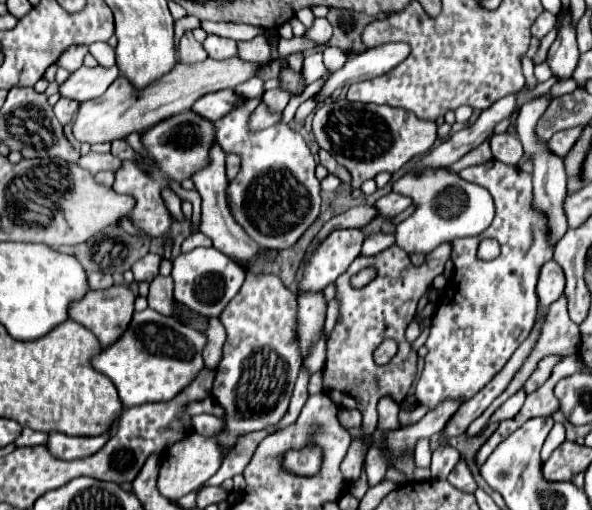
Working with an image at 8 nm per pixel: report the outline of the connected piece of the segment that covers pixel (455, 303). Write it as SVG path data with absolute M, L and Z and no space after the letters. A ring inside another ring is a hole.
M489 160L479 166L471 166L459 172L465 180L487 188L495 200L495 220L483 232L483 236L453 240L453 264L455 270L447 282L443 300L433 314L429 338L425 342L427 356L421 380L415 386L415 398L429 410L437 408L443 400L453 398L467 402L479 388L483 388L499 368L507 362L507 356L527 338L531 324L539 314L539 298L535 284L539 270L551 260L553 248L549 246L549 218L541 210L533 208L533 182L531 174L519 166L509 166L499 160ZM483 238L497 238L501 254L491 260L479 260L477 246Z

